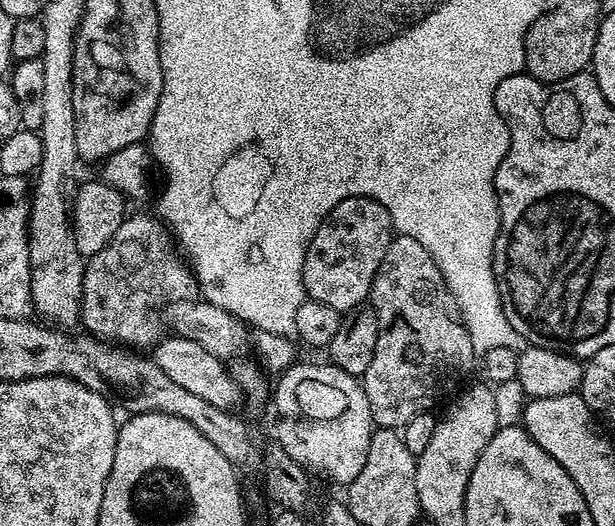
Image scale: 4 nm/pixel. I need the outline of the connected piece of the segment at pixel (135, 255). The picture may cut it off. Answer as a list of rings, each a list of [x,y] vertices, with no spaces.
[[[151,214],[128,215],[108,246],[88,257],[81,296],[80,323],[86,333],[137,350],[152,349],[164,337],[160,318],[151,316],[157,309],[200,295],[192,267],[175,252],[168,225]]]

